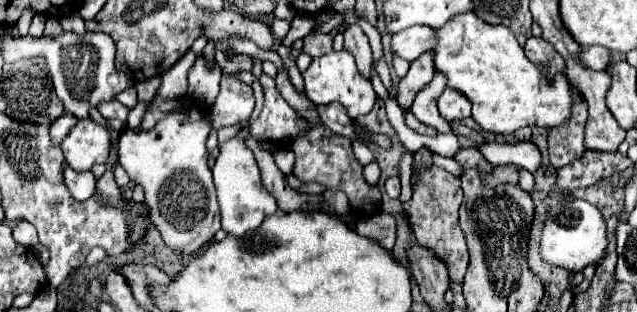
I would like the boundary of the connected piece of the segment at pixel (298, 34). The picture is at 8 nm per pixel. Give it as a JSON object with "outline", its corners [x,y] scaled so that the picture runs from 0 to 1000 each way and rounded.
{"outline":[[[468,51],[465,64],[462,64],[462,77],[455,83],[455,103],[449,109],[449,122],[443,128],[449,147],[458,147],[468,122],[477,122],[480,109],[487,109],[490,96],[493,96],[493,83],[496,83],[496,58],[493,51]]]}

